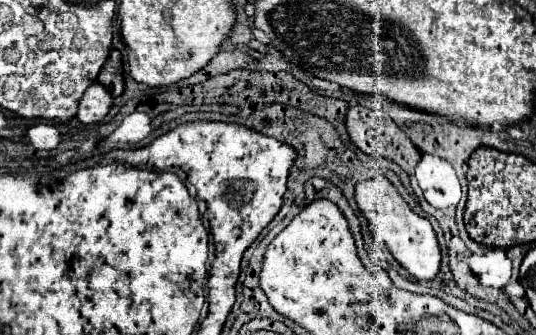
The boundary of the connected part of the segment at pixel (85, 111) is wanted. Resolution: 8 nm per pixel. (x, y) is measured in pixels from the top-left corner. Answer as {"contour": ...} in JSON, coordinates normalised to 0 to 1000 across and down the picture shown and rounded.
{"contour":[[[175,245],[160,275],[157,275],[157,293],[149,304],[149,322],[146,322],[146,340],[142,352],[153,364],[153,370],[179,370],[179,364],[190,364],[194,346],[205,334],[205,316],[209,316],[209,287],[198,263],[190,263],[183,245]]]}

